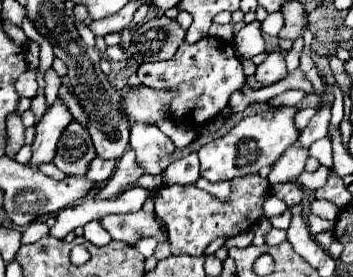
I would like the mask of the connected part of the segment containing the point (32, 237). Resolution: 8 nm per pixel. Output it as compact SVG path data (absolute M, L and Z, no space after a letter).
M41 220L31 222L29 228L23 232L23 244L31 244L31 242L35 242L35 240L47 236L47 234L49 234L49 228L47 228L45 222L41 222Z

